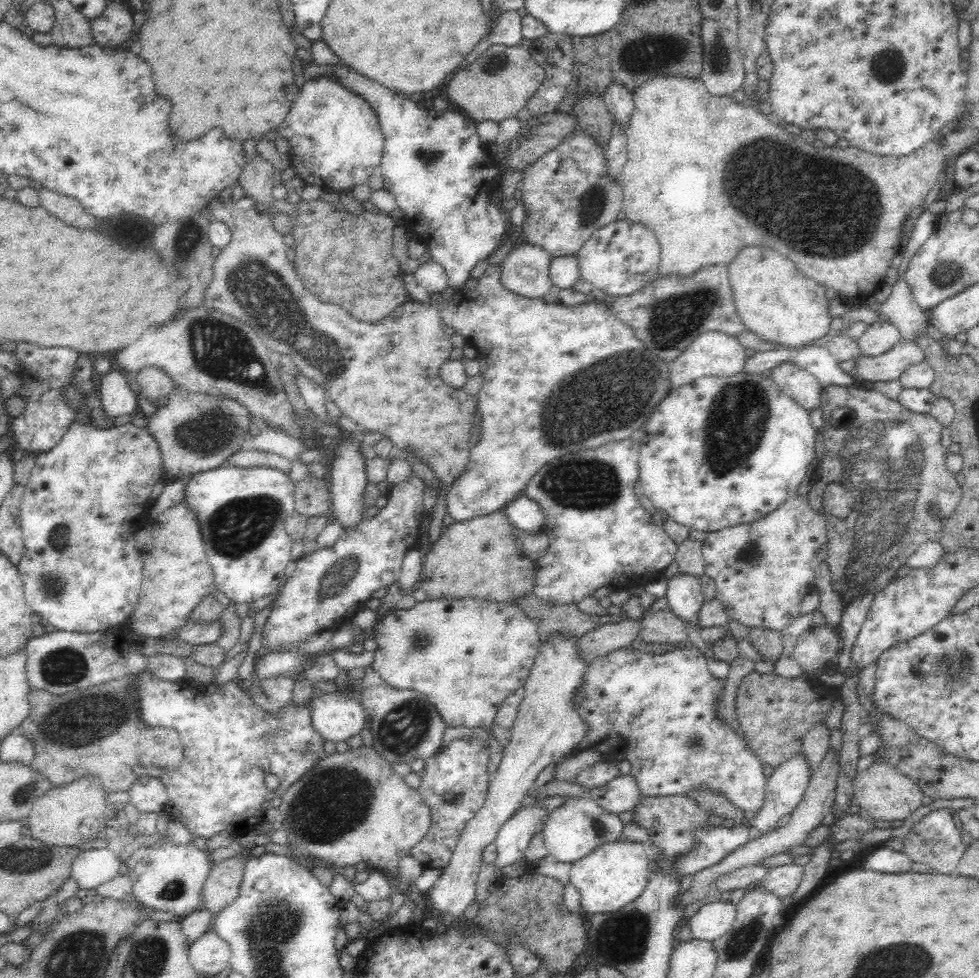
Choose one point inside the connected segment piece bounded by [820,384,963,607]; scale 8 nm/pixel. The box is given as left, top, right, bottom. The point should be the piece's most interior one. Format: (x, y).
(896, 471)

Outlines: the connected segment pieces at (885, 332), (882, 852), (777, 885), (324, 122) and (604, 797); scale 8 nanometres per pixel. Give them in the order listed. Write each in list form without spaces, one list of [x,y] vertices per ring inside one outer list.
[[[880,322],[871,324],[857,342],[860,357],[878,358],[884,356],[901,339],[900,331],[892,323]]]
[[[888,847],[878,848],[868,854],[862,862],[862,869],[876,870],[884,874],[898,874],[912,871],[913,860],[904,851],[894,851]]]
[[[798,863],[775,866],[758,883],[762,890],[769,890],[783,901],[798,888],[804,874],[804,867]]]
[[[320,77],[306,81],[274,135],[286,139],[290,147],[288,158],[296,176],[302,179],[306,186],[319,186],[322,192],[350,191],[356,185],[368,185],[368,179],[372,174],[379,173],[385,138],[377,114],[362,97],[354,95],[350,89],[340,85],[336,77]]]
[[[624,774],[613,778],[604,786],[589,789],[588,796],[604,810],[612,814],[620,814],[632,810],[642,794],[636,779],[631,774]]]

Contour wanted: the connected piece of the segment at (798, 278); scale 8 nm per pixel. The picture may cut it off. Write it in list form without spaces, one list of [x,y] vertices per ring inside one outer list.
[[[746,246],[746,248],[740,250],[739,254],[727,265],[728,273],[729,273],[729,284],[731,285],[733,291],[733,299],[735,302],[735,307],[739,317],[742,319],[742,322],[747,326],[747,330],[750,333],[756,333],[760,338],[762,338],[766,342],[779,344],[781,347],[792,347],[794,349],[802,348],[805,345],[809,345],[810,342],[817,340],[824,336],[826,333],[830,332],[829,330],[829,321],[831,320],[828,316],[828,299],[826,298],[825,288],[823,288],[820,284],[813,282],[810,278],[805,278],[797,269],[792,261],[774,249],[770,249],[768,247],[764,248],[764,246],[756,246],[750,247]]]

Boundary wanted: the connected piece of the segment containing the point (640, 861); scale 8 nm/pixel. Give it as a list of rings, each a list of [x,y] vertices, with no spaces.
[[[620,839],[603,844],[572,863],[569,883],[580,893],[580,911],[587,916],[615,913],[633,903],[644,892],[649,881],[651,860],[647,844]]]

